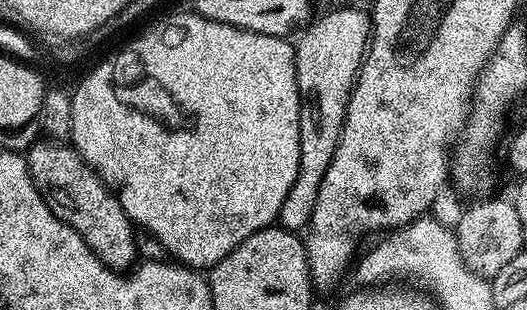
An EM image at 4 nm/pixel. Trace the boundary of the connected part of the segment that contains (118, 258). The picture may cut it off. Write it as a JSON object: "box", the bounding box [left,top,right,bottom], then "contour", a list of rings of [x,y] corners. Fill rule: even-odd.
{"box":[25,142,136,273],"contour":[[[36,142],[25,153],[31,181],[37,186],[43,201],[61,222],[65,222],[115,272],[126,273],[136,263],[136,225],[121,210],[121,202],[103,184],[74,147],[63,142]],[[43,143],[43,144],[42,144]]]}

